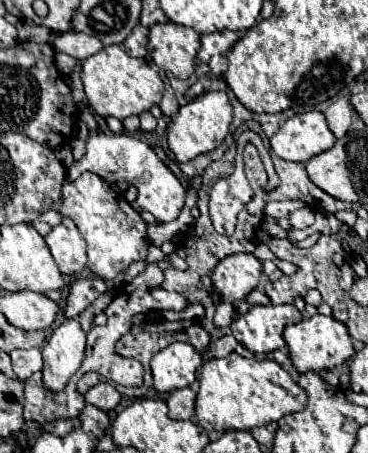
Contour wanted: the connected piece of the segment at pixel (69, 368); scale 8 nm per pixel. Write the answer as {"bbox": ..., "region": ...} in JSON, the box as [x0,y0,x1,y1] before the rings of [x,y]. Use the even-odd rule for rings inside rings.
{"bbox":[43,319,85,391],"region":[[[65,319],[43,347],[43,381],[51,391],[67,385],[85,357],[85,331],[75,319]]]}

